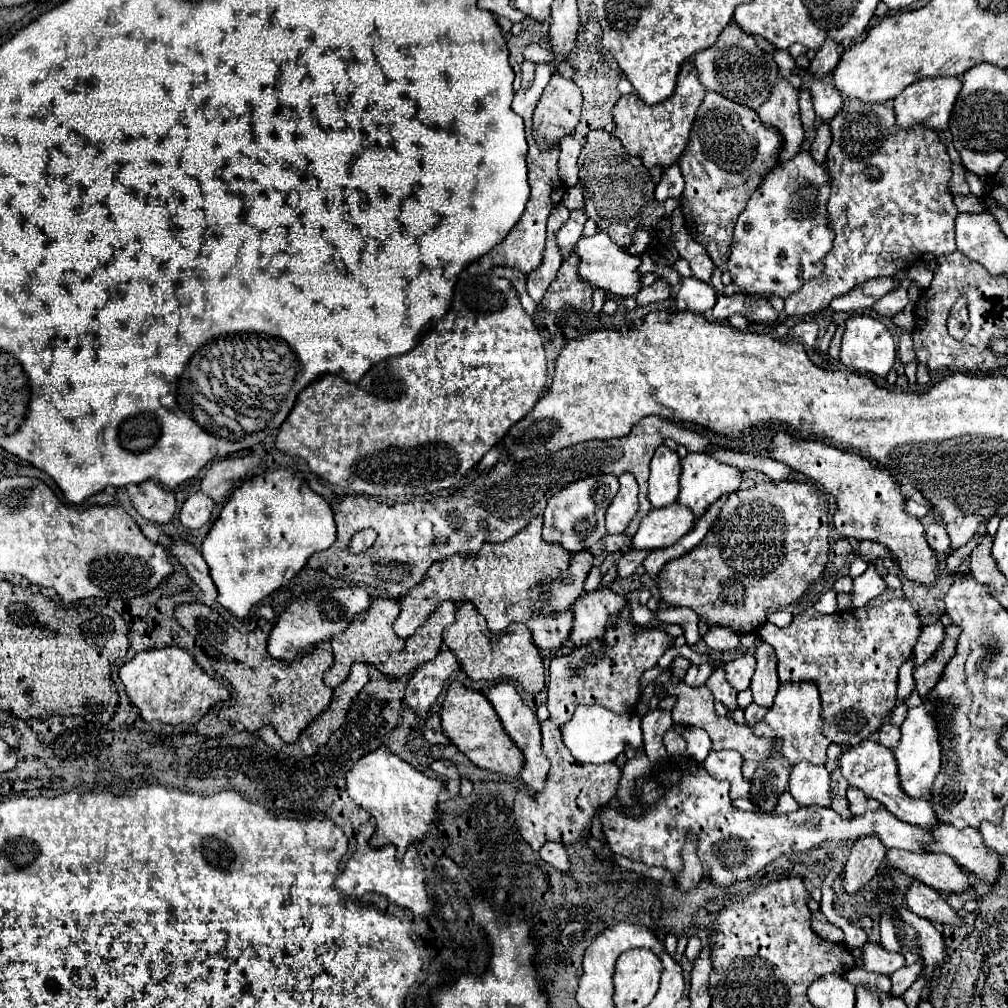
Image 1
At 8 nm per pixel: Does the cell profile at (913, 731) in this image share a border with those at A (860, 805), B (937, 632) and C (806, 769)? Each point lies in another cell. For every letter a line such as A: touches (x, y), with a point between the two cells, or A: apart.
A: apart
B: apart
C: apart

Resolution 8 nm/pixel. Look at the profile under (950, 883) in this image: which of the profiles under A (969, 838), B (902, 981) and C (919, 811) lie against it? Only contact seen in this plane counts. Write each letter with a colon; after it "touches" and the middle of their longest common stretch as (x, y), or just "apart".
A: touches (953, 859)
B: apart
C: apart

